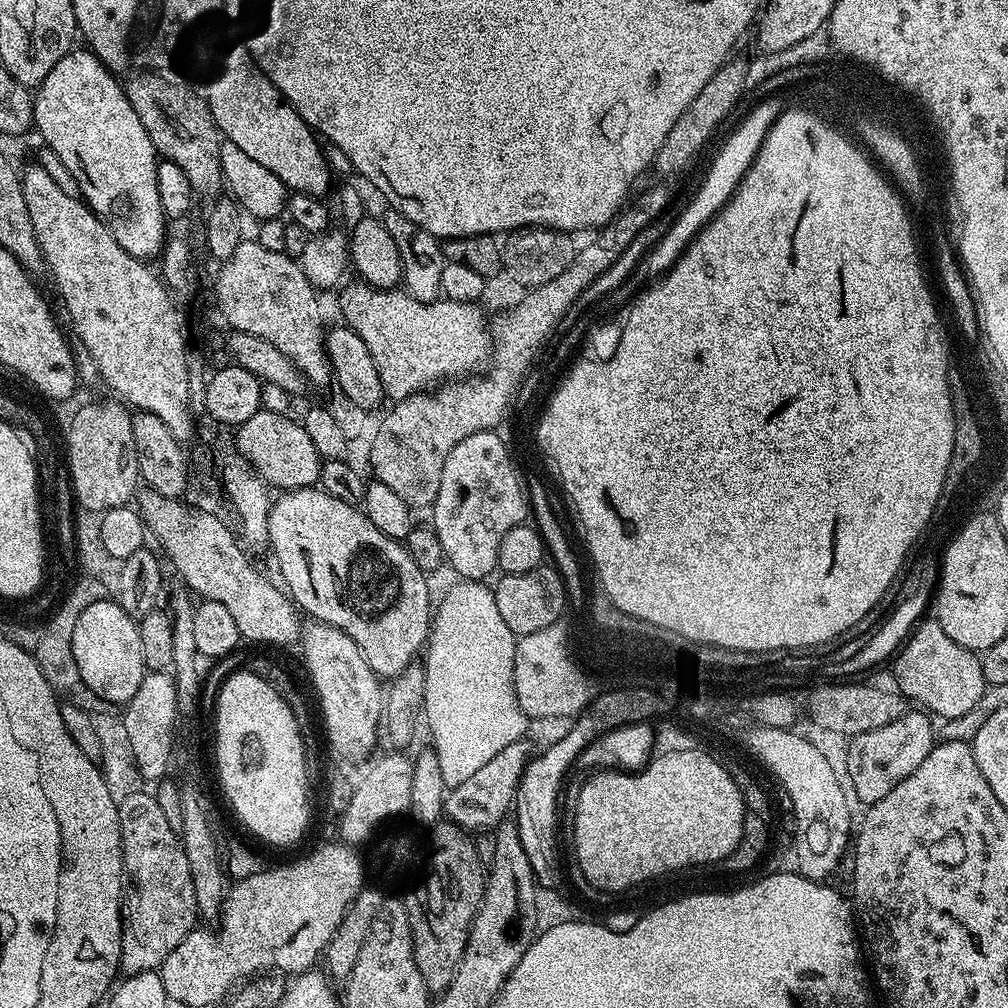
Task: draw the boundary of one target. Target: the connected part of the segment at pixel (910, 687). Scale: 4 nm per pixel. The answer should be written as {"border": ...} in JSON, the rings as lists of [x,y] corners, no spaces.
{"border":[[[924,618],[916,624],[914,631],[895,653],[895,660],[892,676],[896,679],[895,687],[900,695],[905,701],[912,703],[913,700],[916,703],[913,705],[927,710],[933,717],[945,721],[981,707],[980,699],[984,696],[986,685],[980,656],[958,646],[958,642],[954,642],[954,638],[950,638],[950,634],[946,634],[934,618]]]}

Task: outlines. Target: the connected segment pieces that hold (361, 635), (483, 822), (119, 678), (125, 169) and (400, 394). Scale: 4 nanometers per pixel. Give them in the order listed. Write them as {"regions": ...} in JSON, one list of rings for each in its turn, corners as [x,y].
{"regions":[[[[319,486],[281,491],[268,512],[268,543],[270,552],[276,555],[276,564],[284,579],[283,587],[290,593],[297,609],[301,613],[309,612],[312,620],[341,628],[347,636],[354,638],[377,676],[399,676],[414,663],[416,655],[421,655],[433,625],[434,598],[432,602],[428,593],[429,577],[415,564],[405,545],[382,534],[355,503],[334,498],[334,494]]],[[[523,739],[511,742],[503,747],[494,758],[481,766],[466,782],[447,789],[444,797],[443,815],[451,823],[457,824],[462,829],[495,830],[502,821],[513,811],[516,798],[516,786],[526,770],[530,759],[530,751],[524,745]]],[[[105,598],[82,610],[82,618],[78,618],[74,626],[72,649],[82,682],[86,682],[98,698],[113,706],[123,706],[138,694],[138,686],[142,686],[146,675],[139,623],[115,599]]],[[[73,50],[67,52],[46,74],[46,78],[35,89],[32,102],[32,119],[35,131],[47,147],[62,158],[62,163],[78,178],[80,195],[85,204],[91,208],[95,216],[103,220],[104,225],[114,234],[118,246],[126,250],[134,258],[145,262],[151,256],[159,257],[166,243],[164,224],[166,217],[162,210],[162,202],[158,202],[158,155],[150,142],[142,122],[138,122],[138,114],[128,101],[121,83],[108,67],[90,50]]],[[[363,282],[355,283],[345,283],[339,289],[340,312],[344,315],[342,320],[362,338],[370,350],[384,387],[384,395],[389,401],[404,400],[437,382],[448,382],[453,378],[479,373],[489,363],[494,341],[490,335],[489,317],[484,317],[480,304],[459,304],[443,298],[434,302],[418,302],[418,298],[410,298],[403,290],[372,288]]]]}

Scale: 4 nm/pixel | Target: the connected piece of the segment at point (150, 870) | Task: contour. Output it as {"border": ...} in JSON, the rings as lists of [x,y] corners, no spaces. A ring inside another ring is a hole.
{"border":[[[147,790],[135,792],[119,800],[116,809],[122,834],[124,870],[130,881],[130,891],[120,910],[120,972],[124,976],[133,976],[157,971],[171,950],[195,929],[197,898],[183,844],[167,823],[155,795]]]}

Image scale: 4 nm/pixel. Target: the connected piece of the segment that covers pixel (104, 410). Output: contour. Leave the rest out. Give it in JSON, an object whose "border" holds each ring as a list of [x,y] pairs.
{"border":[[[119,399],[81,403],[68,426],[70,428],[70,442],[72,446],[72,470],[75,481],[70,485],[70,491],[79,495],[79,507],[86,512],[104,513],[112,507],[122,507],[137,495],[141,483],[138,454],[134,446],[134,426],[132,412]]]}

